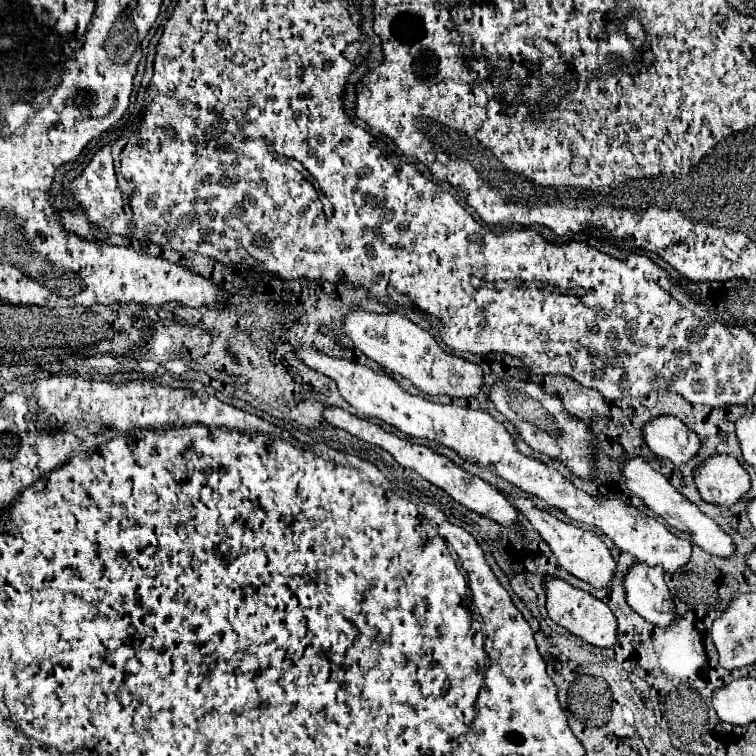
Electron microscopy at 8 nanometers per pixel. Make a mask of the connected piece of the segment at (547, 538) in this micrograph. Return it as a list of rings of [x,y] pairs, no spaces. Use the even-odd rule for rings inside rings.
[[[502,492],[502,496],[506,496],[516,508],[518,508],[518,514],[524,516],[532,528],[544,538],[544,542],[550,546],[550,550],[554,552],[558,564],[568,570],[570,574],[574,574],[576,578],[580,580],[586,580],[590,582],[594,588],[604,588],[610,584],[612,580],[612,574],[614,574],[614,568],[616,568],[616,562],[614,558],[610,556],[606,544],[600,540],[600,536],[596,536],[594,532],[590,530],[582,530],[578,526],[572,526],[568,522],[562,522],[558,520],[556,516],[552,516],[548,510],[540,510],[532,504],[530,498],[524,498],[520,494],[512,494],[512,492]]]

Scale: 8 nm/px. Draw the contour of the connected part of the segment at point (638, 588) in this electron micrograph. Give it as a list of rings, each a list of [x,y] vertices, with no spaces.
[[[636,562],[624,574],[622,586],[626,590],[626,602],[630,608],[648,622],[656,626],[668,626],[674,620],[674,600],[664,582],[662,566],[652,568],[648,564]]]

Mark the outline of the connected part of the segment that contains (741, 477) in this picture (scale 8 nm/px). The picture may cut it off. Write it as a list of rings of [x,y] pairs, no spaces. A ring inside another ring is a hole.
[[[716,454],[694,468],[700,498],[724,508],[736,504],[750,490],[750,476],[730,454]]]

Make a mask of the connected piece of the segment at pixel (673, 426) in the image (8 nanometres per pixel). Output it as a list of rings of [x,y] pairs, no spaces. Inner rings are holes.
[[[670,414],[646,422],[642,434],[644,442],[656,456],[674,462],[676,466],[682,466],[700,448],[698,436],[692,430],[686,430],[686,426]]]

